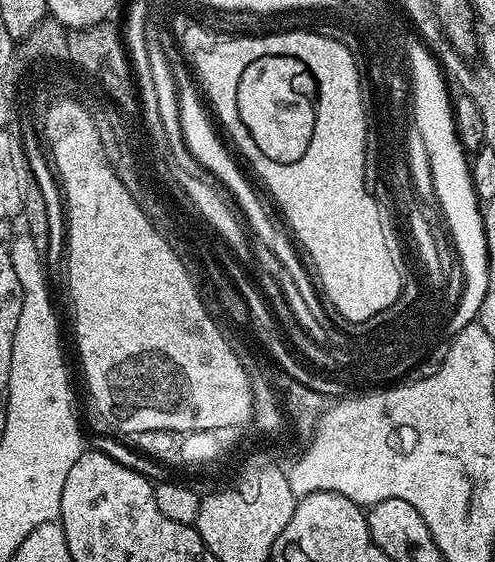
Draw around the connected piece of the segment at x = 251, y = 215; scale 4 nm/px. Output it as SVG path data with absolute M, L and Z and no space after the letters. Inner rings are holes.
M168 29L161 30L160 36L162 37L163 52L166 53L166 61L170 61L170 73L174 73L174 81L180 94L182 133L184 134L184 140L190 149L190 153L203 167L210 169L210 173L214 173L217 176L219 182L222 184L223 190L231 196L235 206L242 212L243 218L245 220L256 219L256 227L260 227L260 231L264 231L264 235L272 235L272 231L268 231L268 222L266 221L268 211L265 206L263 207L263 205L260 204L260 199L256 196L255 189L248 184L249 176L247 174L244 176L243 173L240 172L239 165L232 160L233 152L231 150L228 152L227 149L220 144L219 137L216 136L217 128L214 126L213 120L206 110L206 103L202 98L201 88L194 78L193 68L190 66L189 60L182 50L177 36L172 36L171 33L168 32ZM207 114L210 120L208 120ZM211 122L214 128L212 128Z

